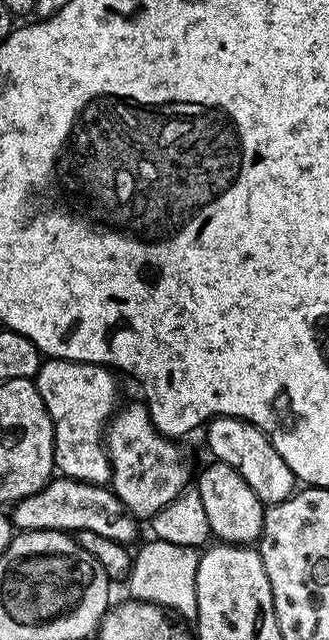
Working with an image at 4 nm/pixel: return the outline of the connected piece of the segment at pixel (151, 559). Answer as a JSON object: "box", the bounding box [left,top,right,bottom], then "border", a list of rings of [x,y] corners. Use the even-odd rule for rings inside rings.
{"box":[127,539,200,621],"border":[[[151,539],[132,558],[127,575],[128,594],[134,600],[151,602],[166,610],[177,611],[189,621],[196,620],[198,601],[195,595],[195,575],[198,573],[199,557],[200,552],[196,548]]]}

